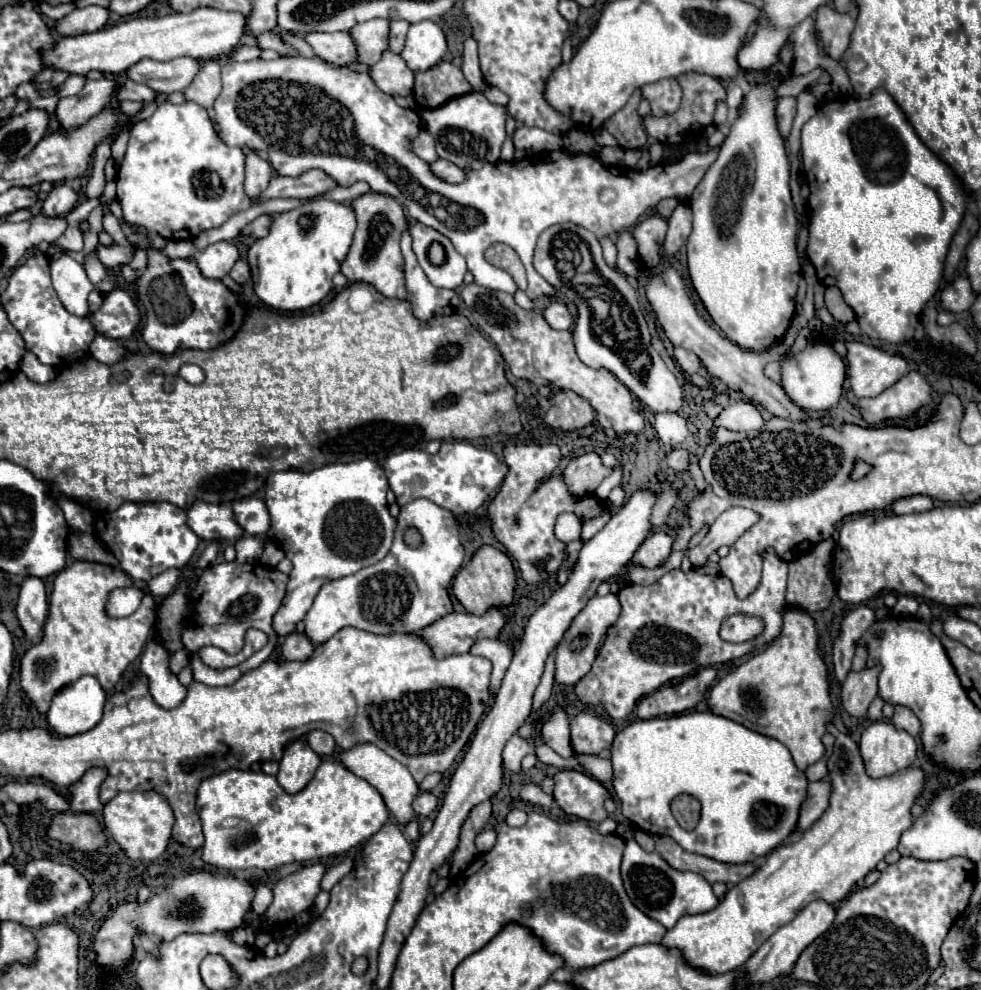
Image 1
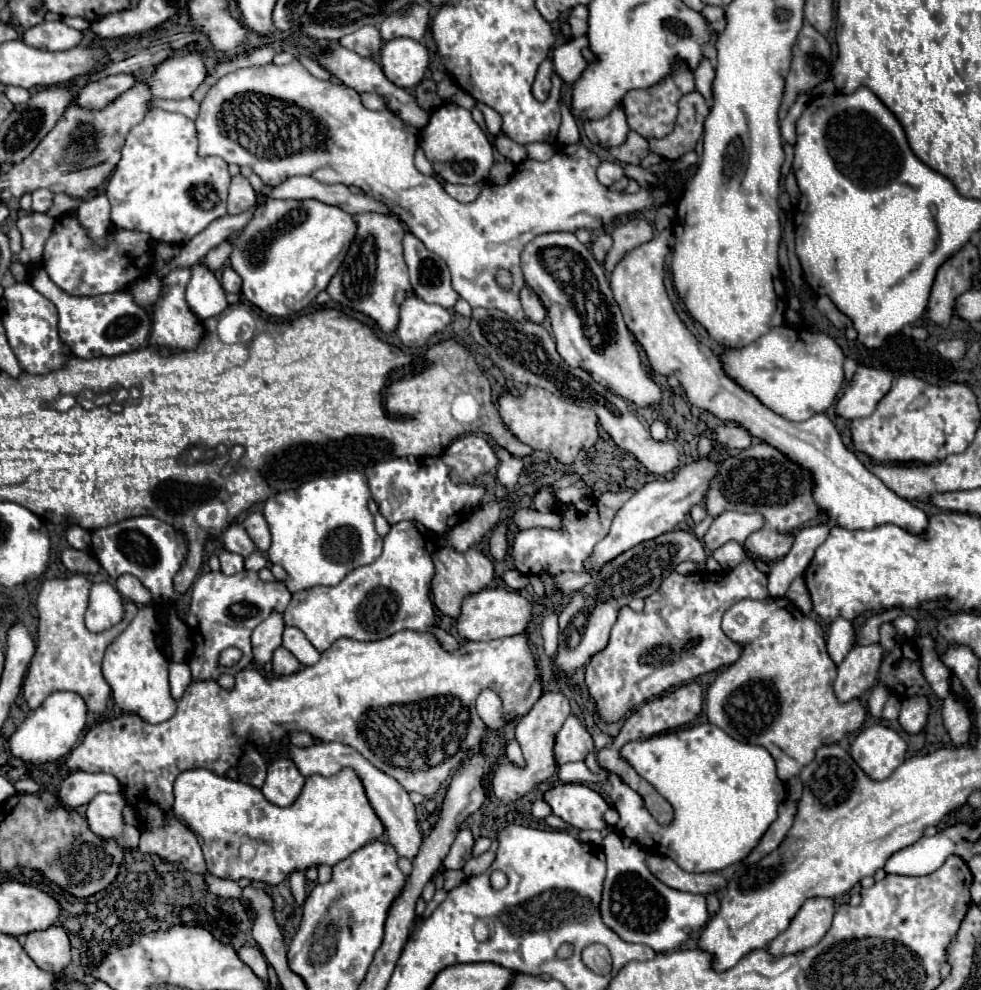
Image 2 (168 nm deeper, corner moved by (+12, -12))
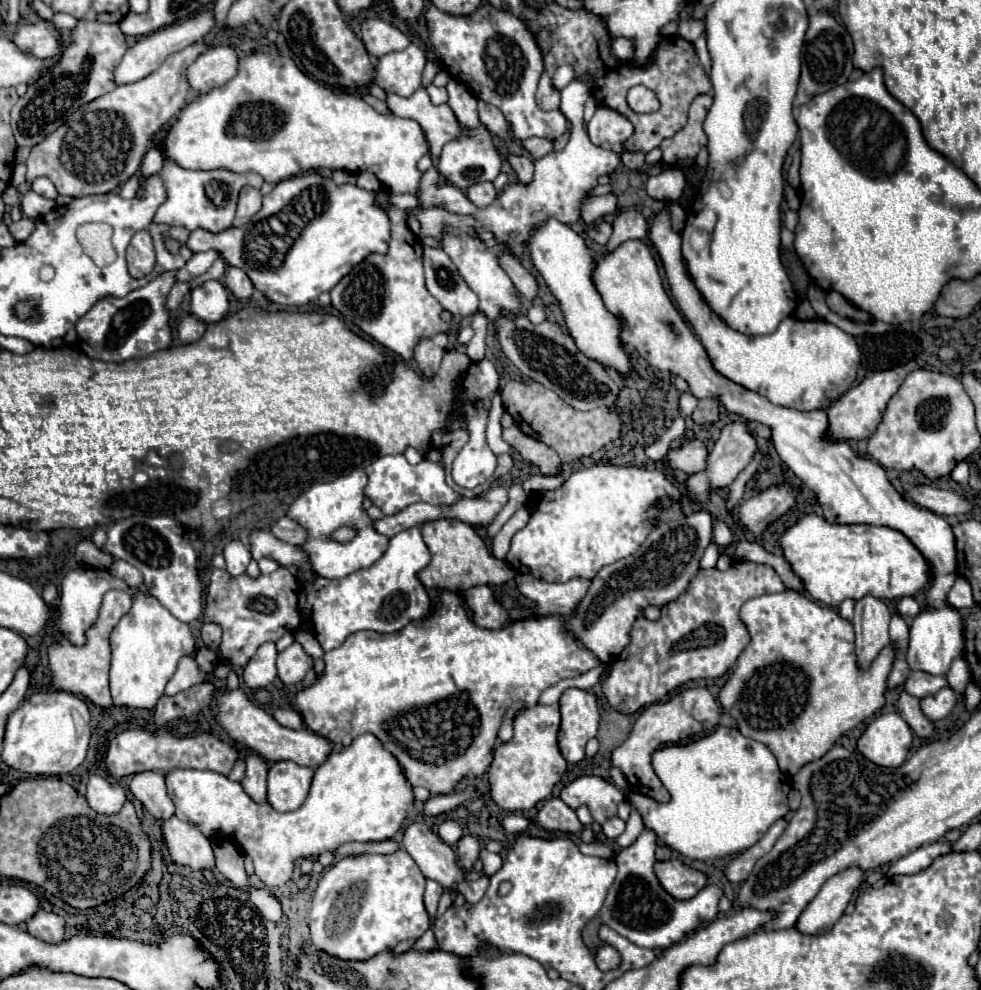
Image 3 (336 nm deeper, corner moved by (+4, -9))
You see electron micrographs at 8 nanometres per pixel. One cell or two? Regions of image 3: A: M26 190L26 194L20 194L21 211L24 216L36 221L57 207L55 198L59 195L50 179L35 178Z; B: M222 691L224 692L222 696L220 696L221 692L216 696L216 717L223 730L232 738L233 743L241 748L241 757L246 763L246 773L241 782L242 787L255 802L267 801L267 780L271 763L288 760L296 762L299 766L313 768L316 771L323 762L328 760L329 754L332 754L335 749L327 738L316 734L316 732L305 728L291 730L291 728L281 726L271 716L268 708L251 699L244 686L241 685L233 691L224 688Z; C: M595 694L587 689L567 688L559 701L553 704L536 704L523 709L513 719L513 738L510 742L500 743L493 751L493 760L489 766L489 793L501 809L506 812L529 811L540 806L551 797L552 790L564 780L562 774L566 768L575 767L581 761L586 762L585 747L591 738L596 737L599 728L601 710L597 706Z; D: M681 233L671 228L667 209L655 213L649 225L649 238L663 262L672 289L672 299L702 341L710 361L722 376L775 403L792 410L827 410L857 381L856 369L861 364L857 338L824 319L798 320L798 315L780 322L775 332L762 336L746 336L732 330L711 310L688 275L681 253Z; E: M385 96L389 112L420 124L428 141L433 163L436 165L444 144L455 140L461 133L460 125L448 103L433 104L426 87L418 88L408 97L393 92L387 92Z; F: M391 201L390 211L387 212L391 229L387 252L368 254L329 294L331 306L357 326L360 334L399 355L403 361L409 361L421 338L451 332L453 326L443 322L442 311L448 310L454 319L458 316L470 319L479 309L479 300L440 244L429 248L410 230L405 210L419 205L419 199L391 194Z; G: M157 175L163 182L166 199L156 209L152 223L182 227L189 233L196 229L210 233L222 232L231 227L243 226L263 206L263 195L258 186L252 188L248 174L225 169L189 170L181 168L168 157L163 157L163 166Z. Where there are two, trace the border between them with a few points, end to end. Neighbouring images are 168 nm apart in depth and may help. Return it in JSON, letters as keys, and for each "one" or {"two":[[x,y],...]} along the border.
{"A":{"two":[[28,187],[44,197],[54,200]]},"B":{"two":[[241,748],[243,746],[250,747],[270,763]]},"C":{"two":[[558,701],[560,722],[557,732],[557,743],[559,752],[568,766]]},"D":"one","E":"one","F":{"two":[[423,245],[421,257],[424,285],[444,310]]},"G":{"two":[[250,184],[246,184],[239,191],[232,220],[233,226]]}}

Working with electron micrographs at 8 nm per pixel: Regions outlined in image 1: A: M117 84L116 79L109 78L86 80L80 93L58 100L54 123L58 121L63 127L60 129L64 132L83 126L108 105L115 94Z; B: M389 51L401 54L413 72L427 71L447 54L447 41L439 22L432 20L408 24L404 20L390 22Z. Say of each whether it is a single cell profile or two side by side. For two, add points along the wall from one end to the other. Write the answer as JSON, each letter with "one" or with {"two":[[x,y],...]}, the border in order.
{"A":"one","B":{"two":[[410,24],[403,48],[400,51],[401,53]]}}

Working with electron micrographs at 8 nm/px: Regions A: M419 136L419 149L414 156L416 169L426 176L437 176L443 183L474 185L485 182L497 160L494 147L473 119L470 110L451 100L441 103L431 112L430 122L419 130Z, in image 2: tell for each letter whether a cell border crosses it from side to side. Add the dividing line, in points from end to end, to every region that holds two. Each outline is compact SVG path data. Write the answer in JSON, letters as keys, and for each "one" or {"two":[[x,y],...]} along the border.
{"A":{"two":[[419,148],[423,151],[434,174]]}}

